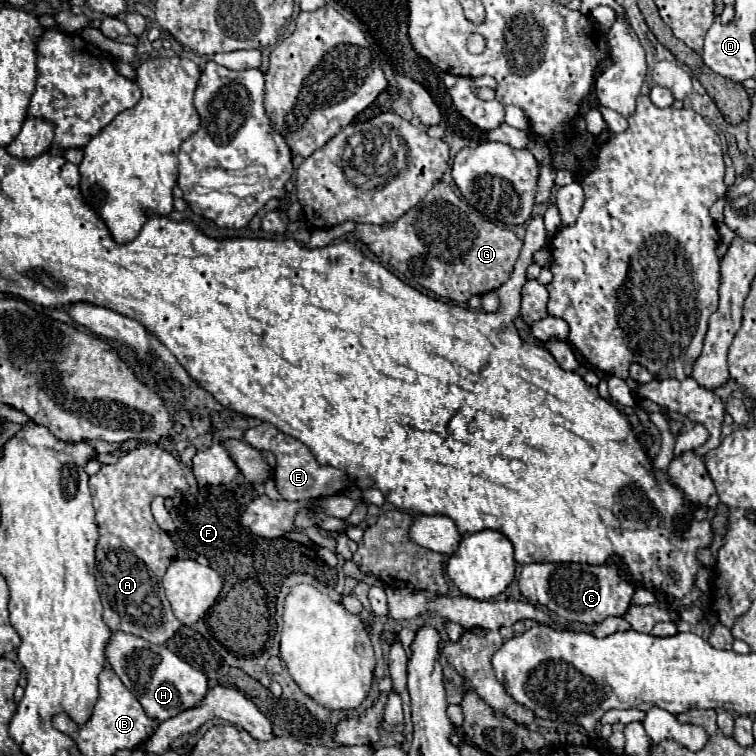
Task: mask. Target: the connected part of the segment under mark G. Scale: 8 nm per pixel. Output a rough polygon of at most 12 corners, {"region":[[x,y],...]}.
{"region":[[444,182],[394,224],[356,224],[380,262],[460,304],[522,250]]}

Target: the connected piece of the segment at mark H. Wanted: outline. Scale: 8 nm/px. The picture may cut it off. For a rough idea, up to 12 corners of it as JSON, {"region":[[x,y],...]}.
{"region":[[114,632],[106,656],[148,718],[200,706],[208,680],[166,646]]}

